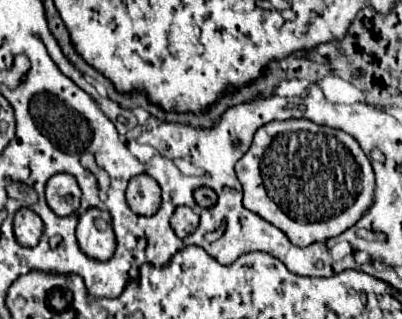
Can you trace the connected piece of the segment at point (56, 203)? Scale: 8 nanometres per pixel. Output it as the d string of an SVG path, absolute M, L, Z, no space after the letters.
M58 173L46 183L46 203L60 217L76 213L80 207L80 197L82 191L72 175Z

